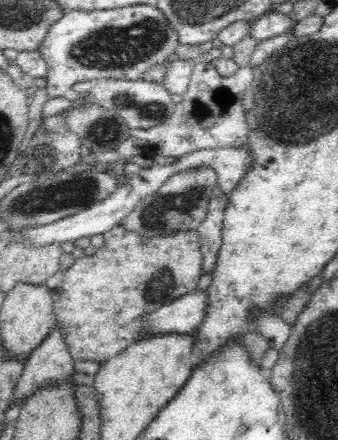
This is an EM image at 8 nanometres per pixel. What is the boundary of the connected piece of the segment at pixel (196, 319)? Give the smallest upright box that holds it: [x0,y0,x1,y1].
[138,289,207,337]

